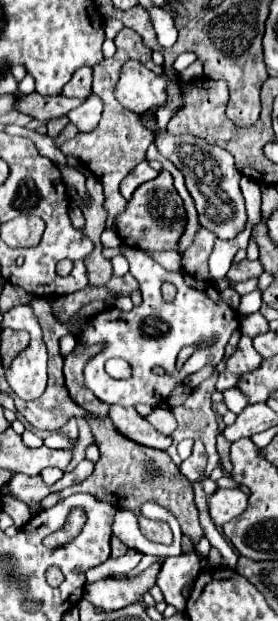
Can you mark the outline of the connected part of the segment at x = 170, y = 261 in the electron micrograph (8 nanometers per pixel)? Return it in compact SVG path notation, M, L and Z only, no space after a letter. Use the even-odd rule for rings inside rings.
M148 251L147 253L167 270L175 271L182 267L181 254L176 251Z

